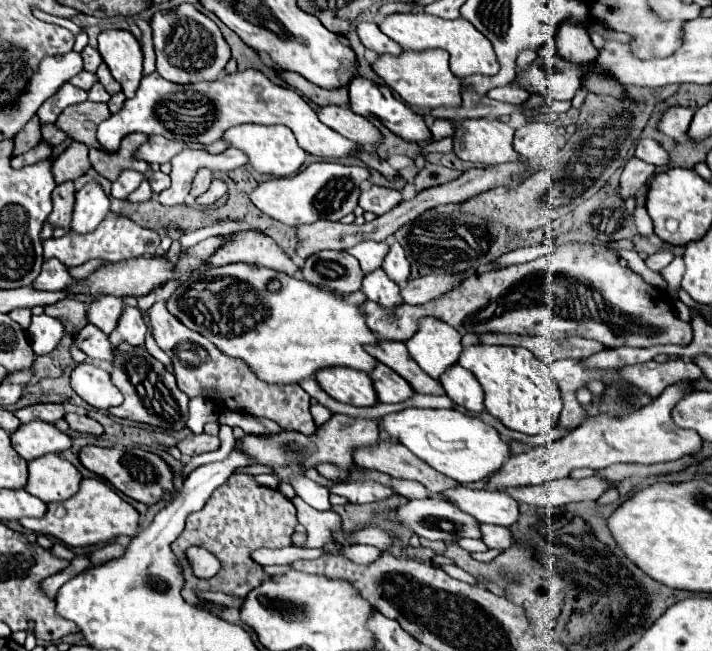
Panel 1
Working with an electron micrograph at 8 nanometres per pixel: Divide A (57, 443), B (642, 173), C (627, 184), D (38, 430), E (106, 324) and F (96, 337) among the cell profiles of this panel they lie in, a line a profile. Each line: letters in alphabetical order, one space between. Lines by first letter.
A D
B C
E
F

